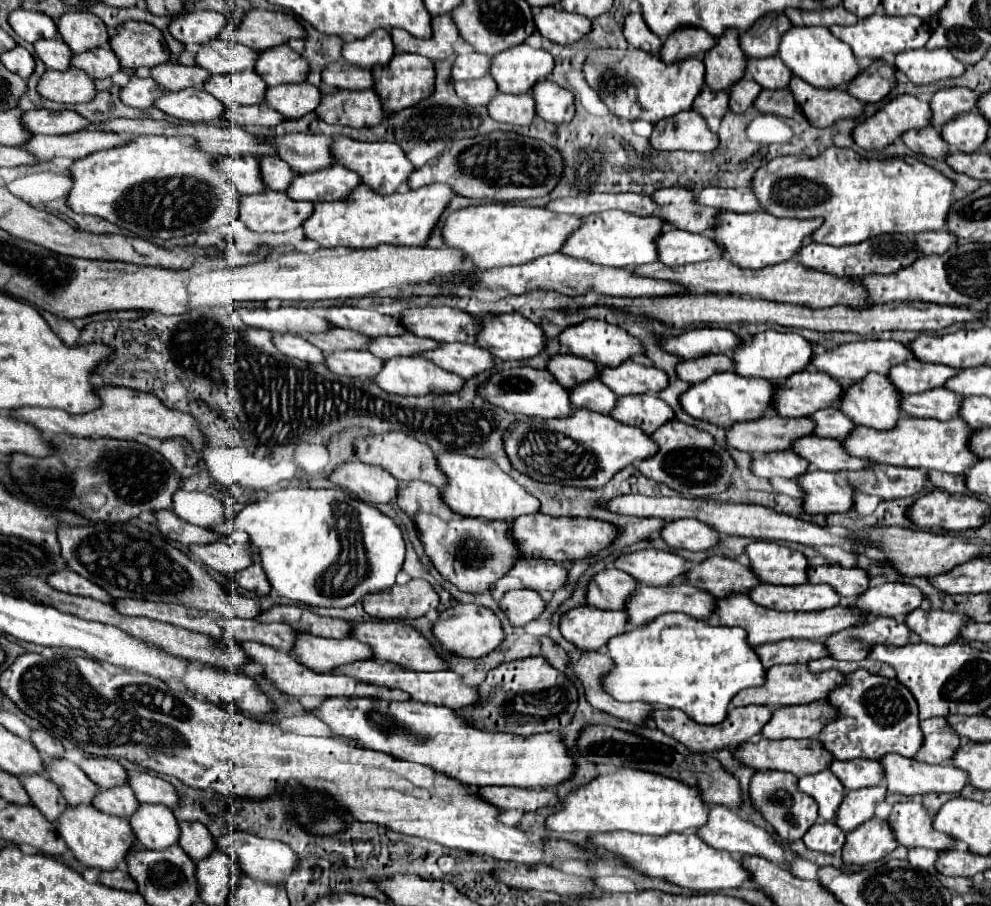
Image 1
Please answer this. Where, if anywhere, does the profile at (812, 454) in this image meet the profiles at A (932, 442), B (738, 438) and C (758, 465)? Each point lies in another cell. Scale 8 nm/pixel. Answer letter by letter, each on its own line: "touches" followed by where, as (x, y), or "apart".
A: touches (855, 456)
B: touches (801, 437)
C: touches (802, 457)

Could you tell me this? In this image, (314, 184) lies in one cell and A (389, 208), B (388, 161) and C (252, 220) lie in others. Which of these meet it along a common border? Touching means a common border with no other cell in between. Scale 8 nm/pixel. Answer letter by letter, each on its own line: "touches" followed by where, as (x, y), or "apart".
A: touches (338, 200)
B: touches (349, 169)
C: touches (296, 199)

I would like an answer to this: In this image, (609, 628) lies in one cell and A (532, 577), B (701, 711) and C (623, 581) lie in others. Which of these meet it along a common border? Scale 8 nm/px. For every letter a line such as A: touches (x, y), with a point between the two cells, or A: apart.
A: apart
B: touches (612, 637)
C: touches (604, 609)

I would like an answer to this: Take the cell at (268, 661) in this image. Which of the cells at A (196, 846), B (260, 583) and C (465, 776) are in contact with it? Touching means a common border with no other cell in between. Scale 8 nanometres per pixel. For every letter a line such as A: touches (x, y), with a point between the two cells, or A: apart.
A: apart
B: apart
C: touches (368, 696)

